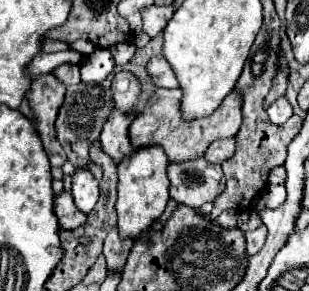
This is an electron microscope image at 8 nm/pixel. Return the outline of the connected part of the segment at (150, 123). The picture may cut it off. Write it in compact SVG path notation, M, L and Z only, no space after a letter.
M157 89L151 95L145 109L129 125L129 139L131 139L133 149L159 145L165 149L169 163L185 163L185 161L201 157L213 141L237 135L237 129L241 127L239 93L235 93L235 91L229 93L229 97L225 97L225 101L221 103L221 109L217 109L217 113L203 117L201 121L189 121L189 123L181 121L179 99L181 99L181 89Z

